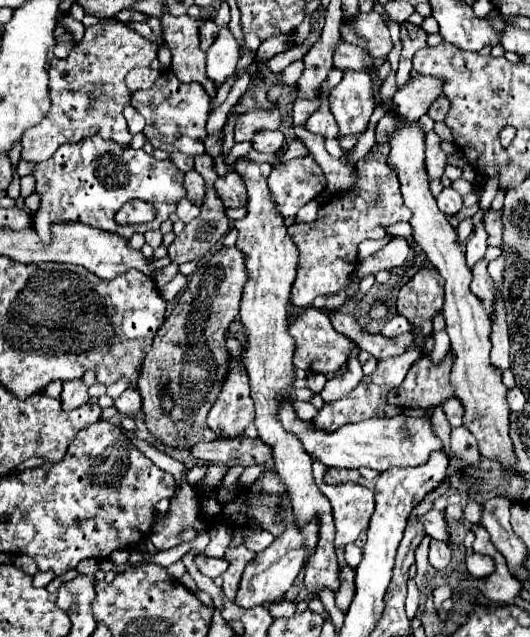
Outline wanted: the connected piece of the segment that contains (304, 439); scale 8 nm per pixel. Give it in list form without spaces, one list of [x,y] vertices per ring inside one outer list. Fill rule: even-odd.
[[[282,401],[278,407],[278,419],[282,427],[290,433],[294,433],[300,443],[304,445],[306,453],[320,461],[326,467],[334,469],[360,469],[360,467],[370,467],[376,471],[386,471],[390,467],[416,467],[420,463],[426,463],[432,451],[442,449],[440,439],[432,433],[432,423],[422,417],[406,417],[404,413],[396,417],[382,417],[382,419],[364,419],[352,425],[344,425],[338,431],[324,431],[316,429],[312,421],[300,421],[298,415],[294,413],[292,405],[288,401]]]

